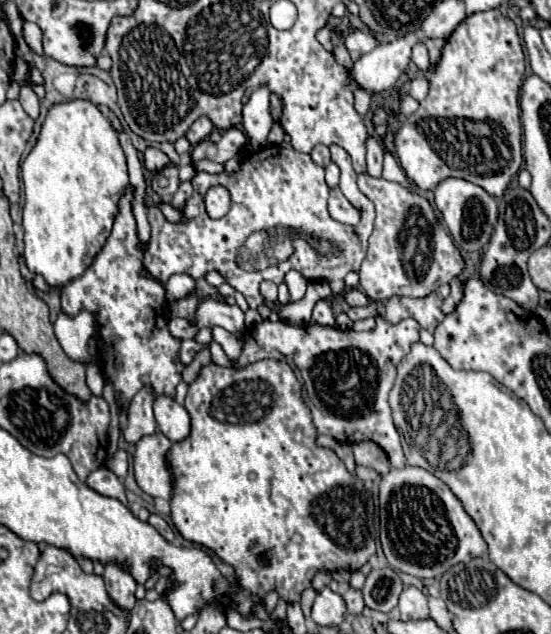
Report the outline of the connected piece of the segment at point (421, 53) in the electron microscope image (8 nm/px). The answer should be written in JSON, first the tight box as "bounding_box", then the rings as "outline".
{"bounding_box":[411,43,431,69],"outline":[[[417,43],[413,47],[413,55],[411,55],[411,61],[419,67],[419,69],[427,69],[431,63],[429,63],[429,53],[427,53],[427,47],[423,43]]]}

